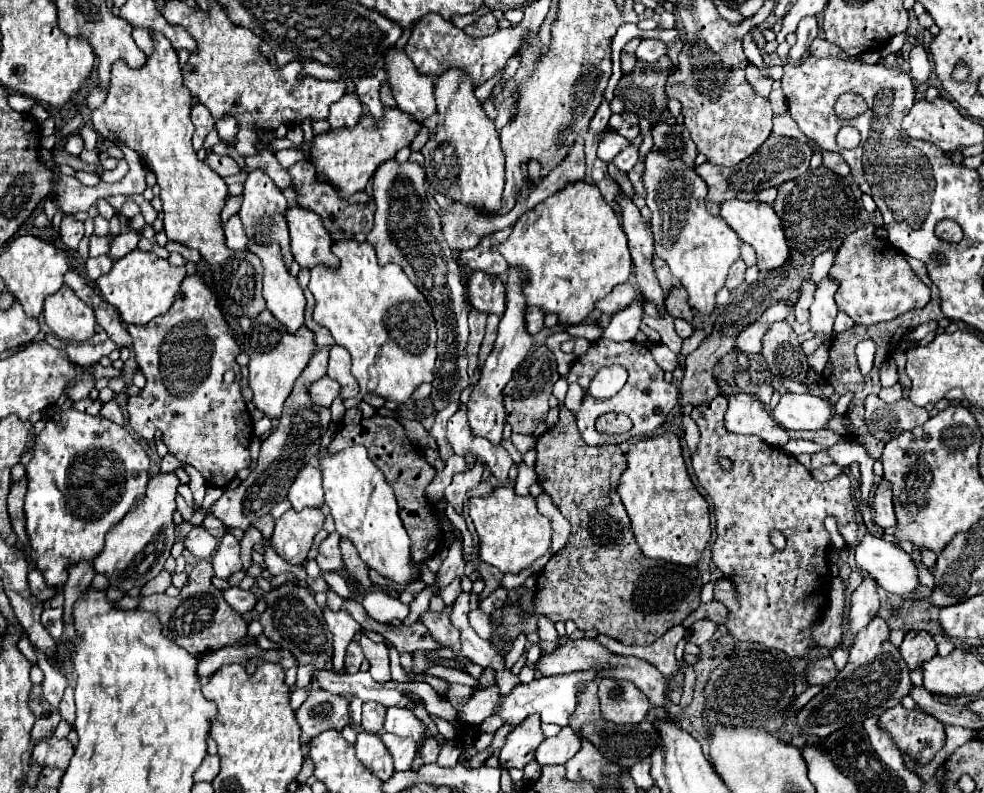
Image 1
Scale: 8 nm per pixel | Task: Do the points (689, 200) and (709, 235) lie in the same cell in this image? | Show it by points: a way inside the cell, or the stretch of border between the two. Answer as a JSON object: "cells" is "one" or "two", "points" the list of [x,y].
{"cells":"one","points":[[699,218]]}

